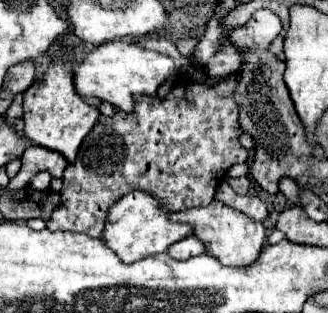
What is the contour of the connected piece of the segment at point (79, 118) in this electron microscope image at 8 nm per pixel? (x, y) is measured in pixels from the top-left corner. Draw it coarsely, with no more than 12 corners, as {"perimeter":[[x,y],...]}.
{"perimeter":[[72,60],[24,92],[24,134],[76,160],[100,118],[76,94]]}

